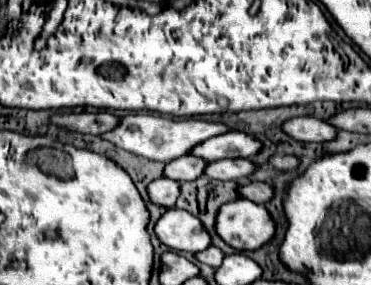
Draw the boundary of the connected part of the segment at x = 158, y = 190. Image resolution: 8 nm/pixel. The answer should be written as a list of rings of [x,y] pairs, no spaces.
[[[158,178],[148,186],[148,194],[154,204],[164,206],[164,208],[172,208],[180,196],[180,182]]]

